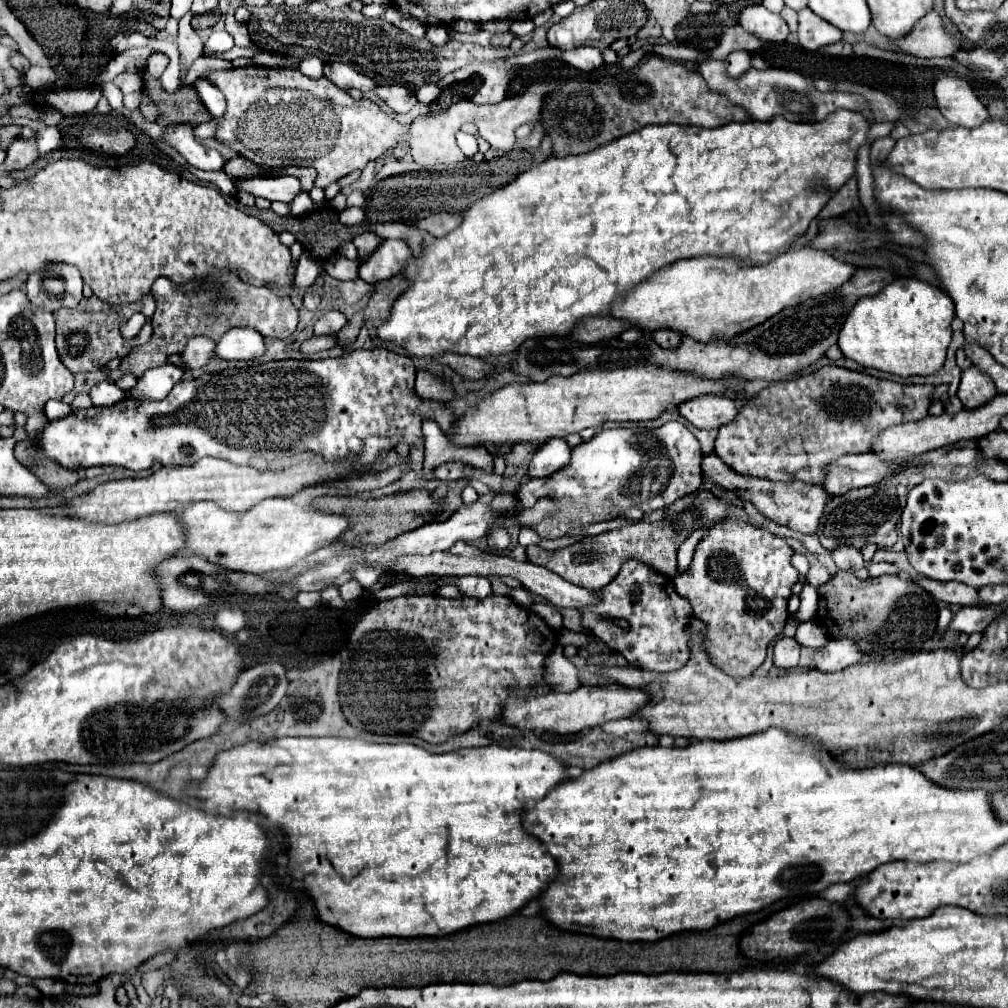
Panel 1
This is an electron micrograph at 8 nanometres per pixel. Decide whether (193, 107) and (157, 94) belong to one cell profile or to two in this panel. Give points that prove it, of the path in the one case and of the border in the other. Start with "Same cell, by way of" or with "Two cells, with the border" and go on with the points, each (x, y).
Same cell, by way of (193, 108), (178, 100)

